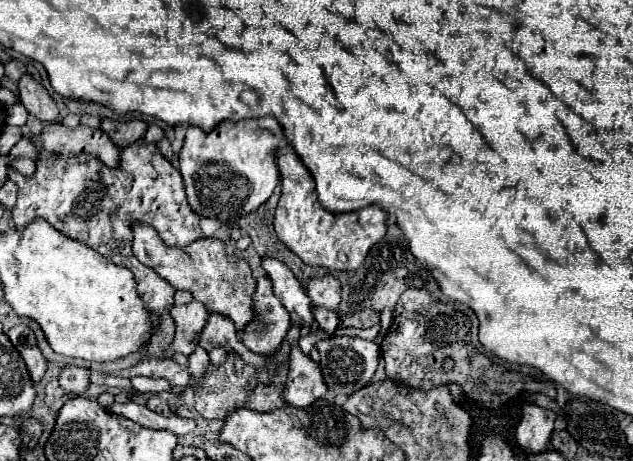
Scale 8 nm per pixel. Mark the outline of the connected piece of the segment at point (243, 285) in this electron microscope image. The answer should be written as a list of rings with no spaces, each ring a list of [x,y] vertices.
[[[134,223],[132,231],[134,231],[134,243],[132,243],[134,257],[146,267],[152,267],[174,289],[190,291],[196,301],[206,305],[208,311],[230,317],[238,331],[248,321],[252,321],[250,295],[254,293],[256,279],[252,277],[248,263],[236,255],[230,255],[220,239],[198,239],[186,247],[168,247],[158,237],[158,233],[148,225]]]

